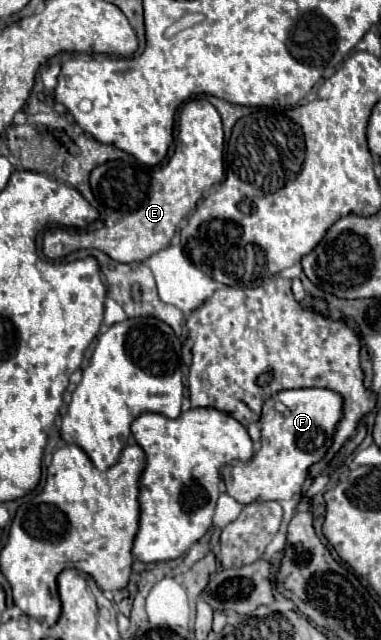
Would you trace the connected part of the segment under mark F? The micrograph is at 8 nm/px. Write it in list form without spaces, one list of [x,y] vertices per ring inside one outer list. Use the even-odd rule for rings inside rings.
[[[290,389],[272,395],[262,405],[260,451],[242,465],[226,465],[222,480],[226,493],[238,503],[282,501],[302,493],[310,465],[318,463],[332,445],[334,429],[342,417],[342,397],[330,389]]]

